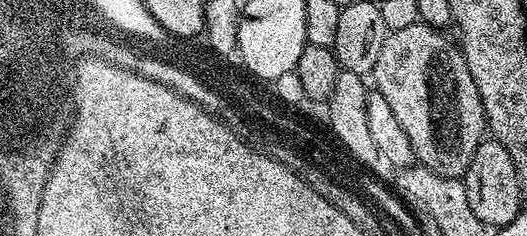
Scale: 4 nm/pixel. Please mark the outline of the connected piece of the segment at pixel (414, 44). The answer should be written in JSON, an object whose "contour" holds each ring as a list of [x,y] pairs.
{"contour":[[[423,22],[406,26],[406,30],[389,32],[382,42],[382,50],[378,50],[378,62],[374,62],[370,80],[375,91],[380,92],[393,108],[402,130],[406,130],[418,164],[429,168],[436,175],[454,180],[463,177],[470,166],[472,151],[485,139],[486,125],[482,98],[478,98],[478,86],[474,86],[474,78],[470,74],[470,66],[466,66],[464,53],[453,41],[451,44],[444,34],[441,29]]]}

